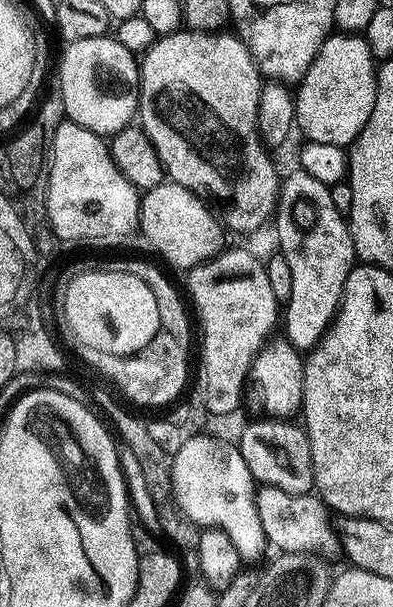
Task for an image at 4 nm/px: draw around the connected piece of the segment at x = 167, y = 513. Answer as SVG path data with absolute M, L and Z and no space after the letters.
M125 408L121 413L113 413L113 416L108 420L111 422L120 444L124 448L126 445L129 448L130 455L137 460L137 469L141 472L141 481L145 484L146 491L153 493L155 504L161 505L157 509L157 521L161 524L166 539L174 545L174 547L172 546L174 550L182 549L183 552L189 553L189 555L196 554L202 530L194 525L185 513L177 508L176 504L170 503L173 491L173 467L170 450L158 441L154 430L152 433L139 418L132 417L132 412L128 408Z

